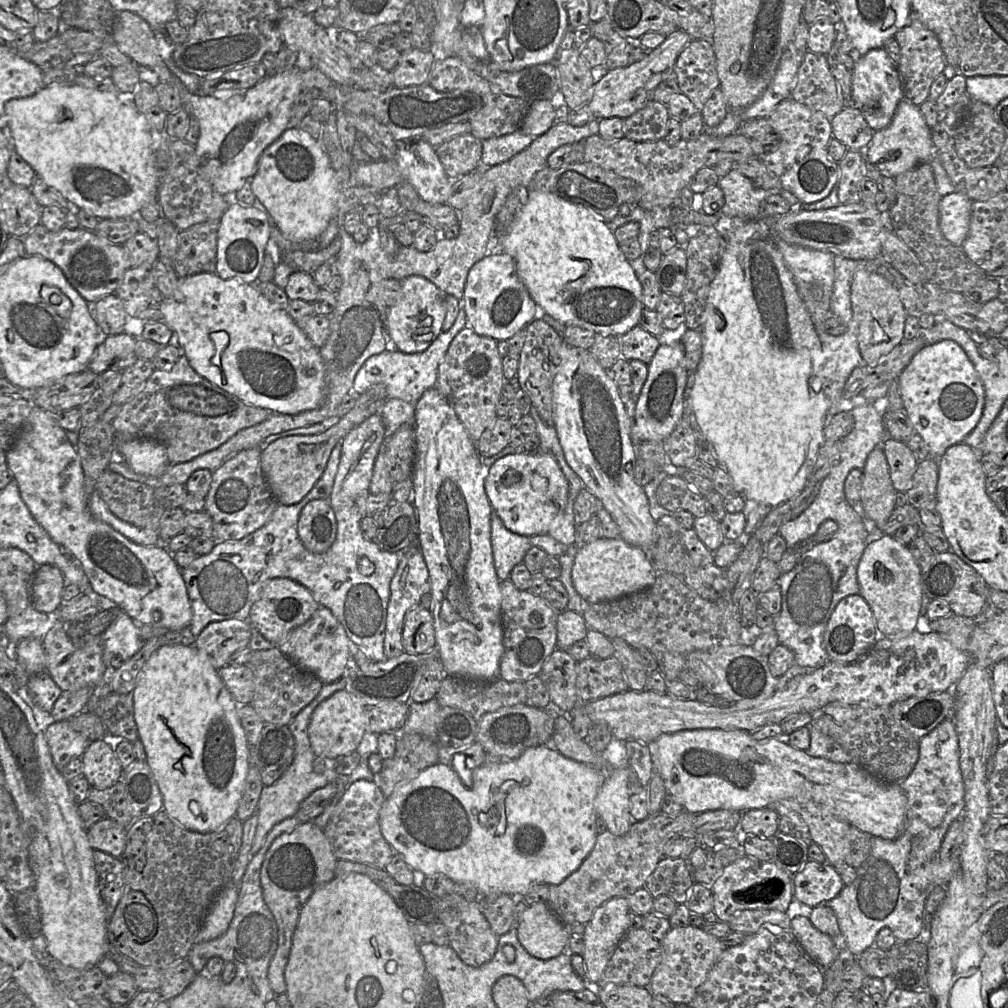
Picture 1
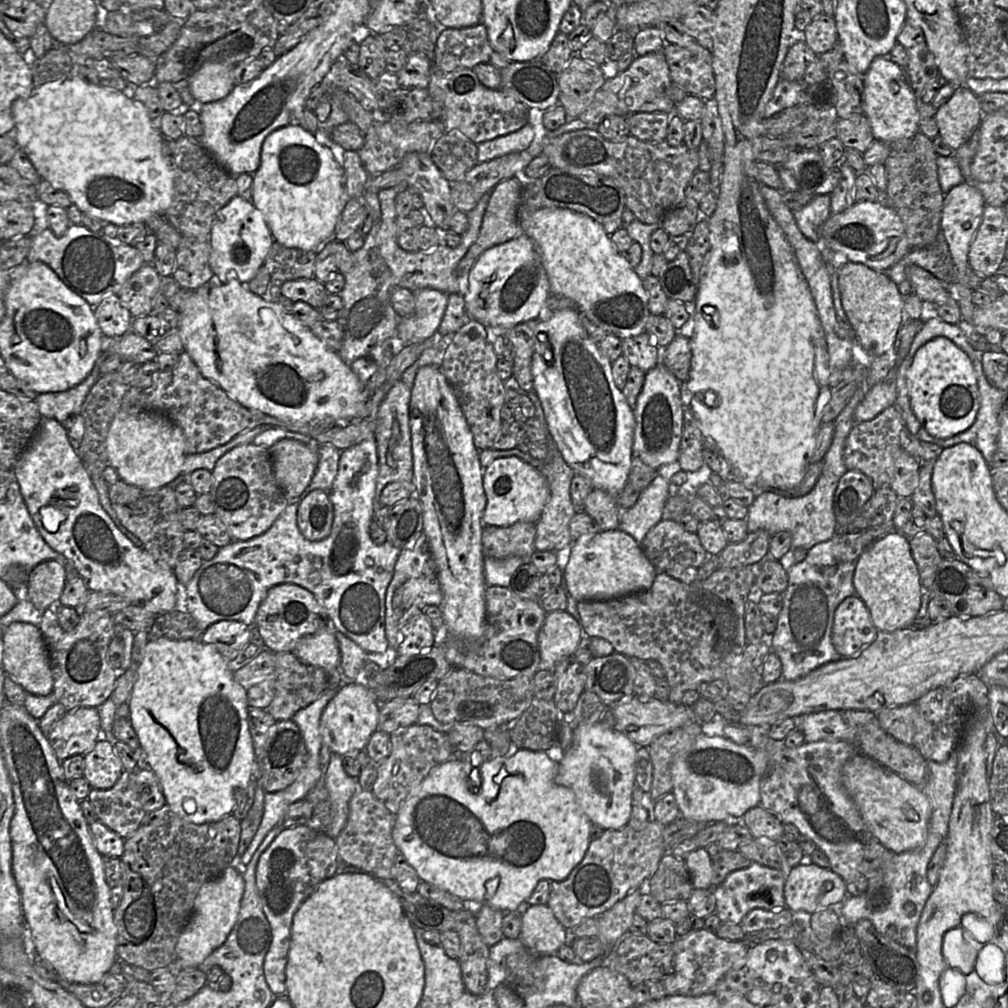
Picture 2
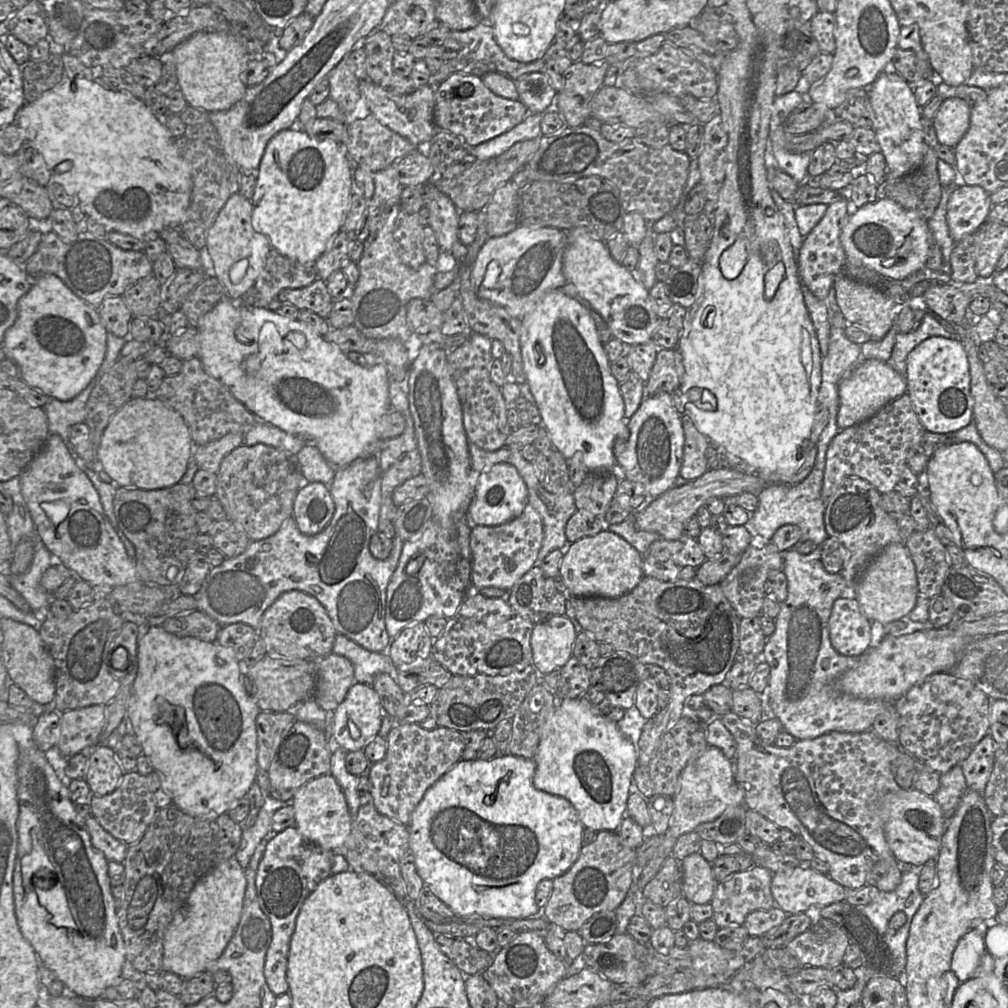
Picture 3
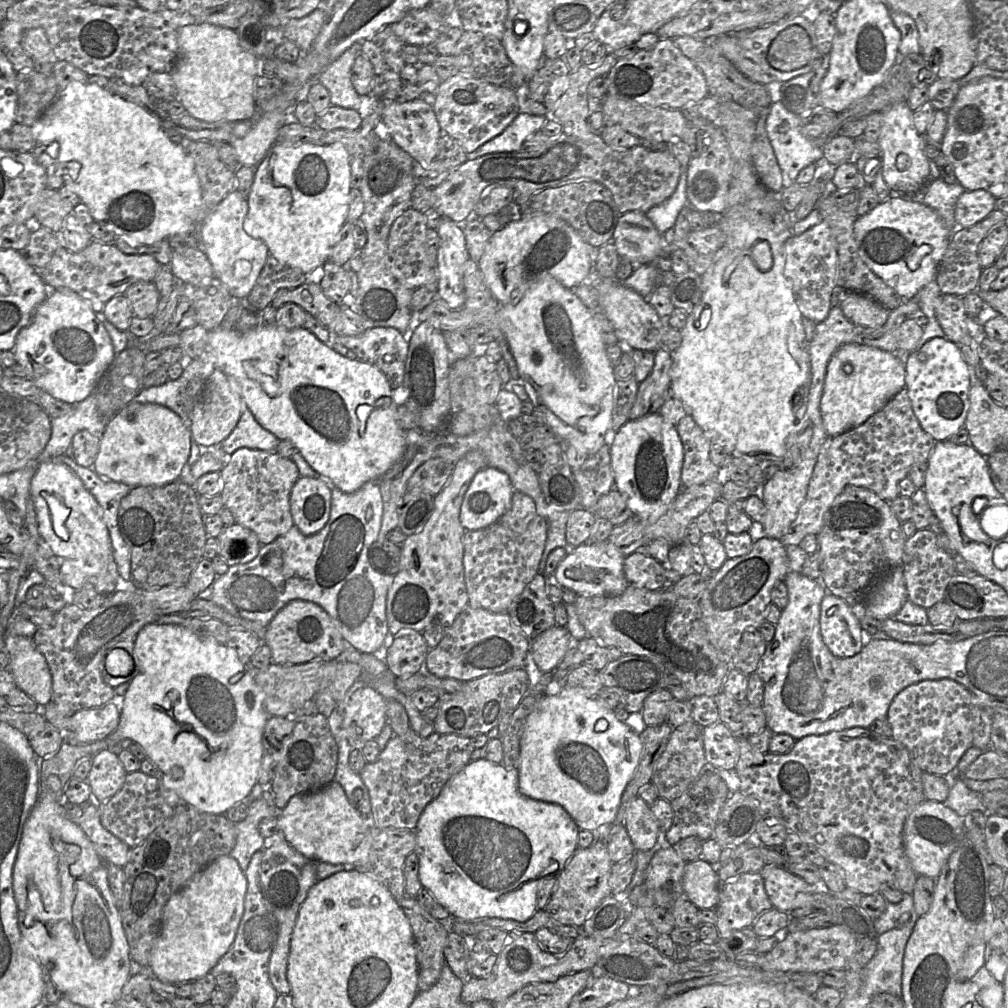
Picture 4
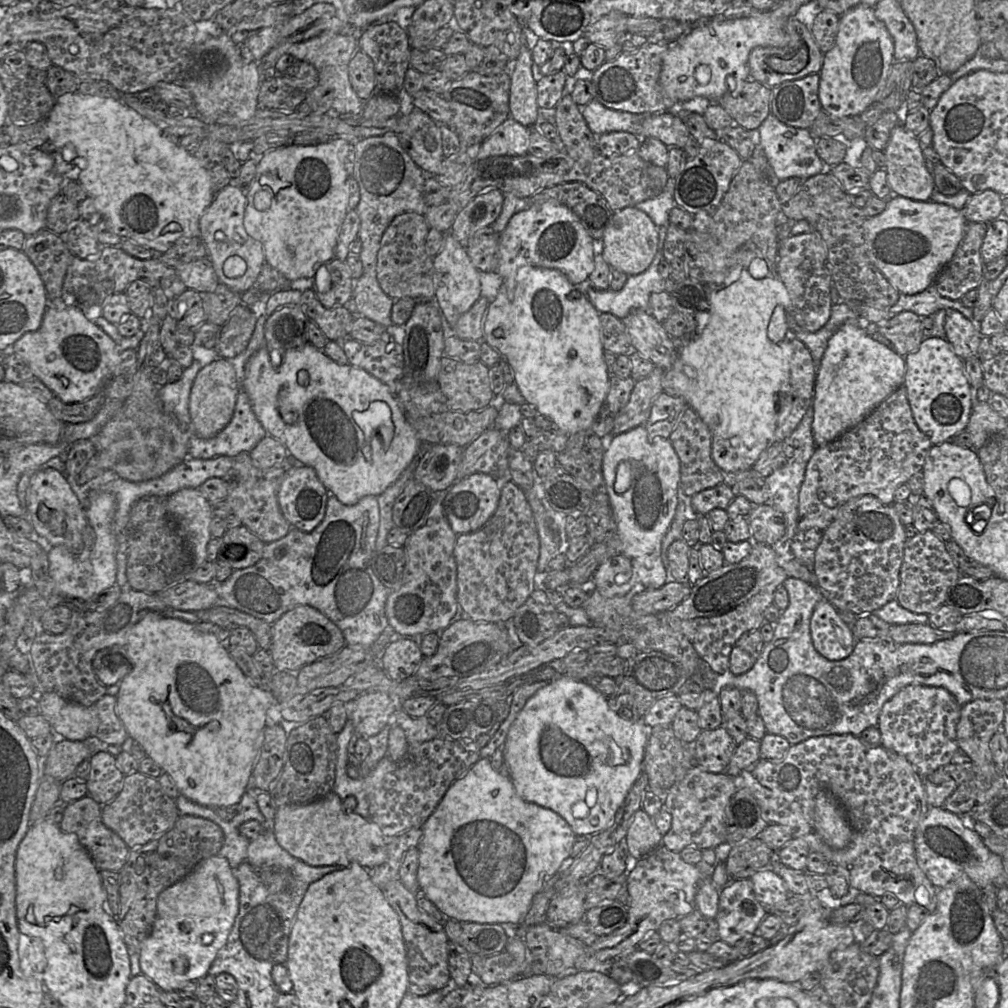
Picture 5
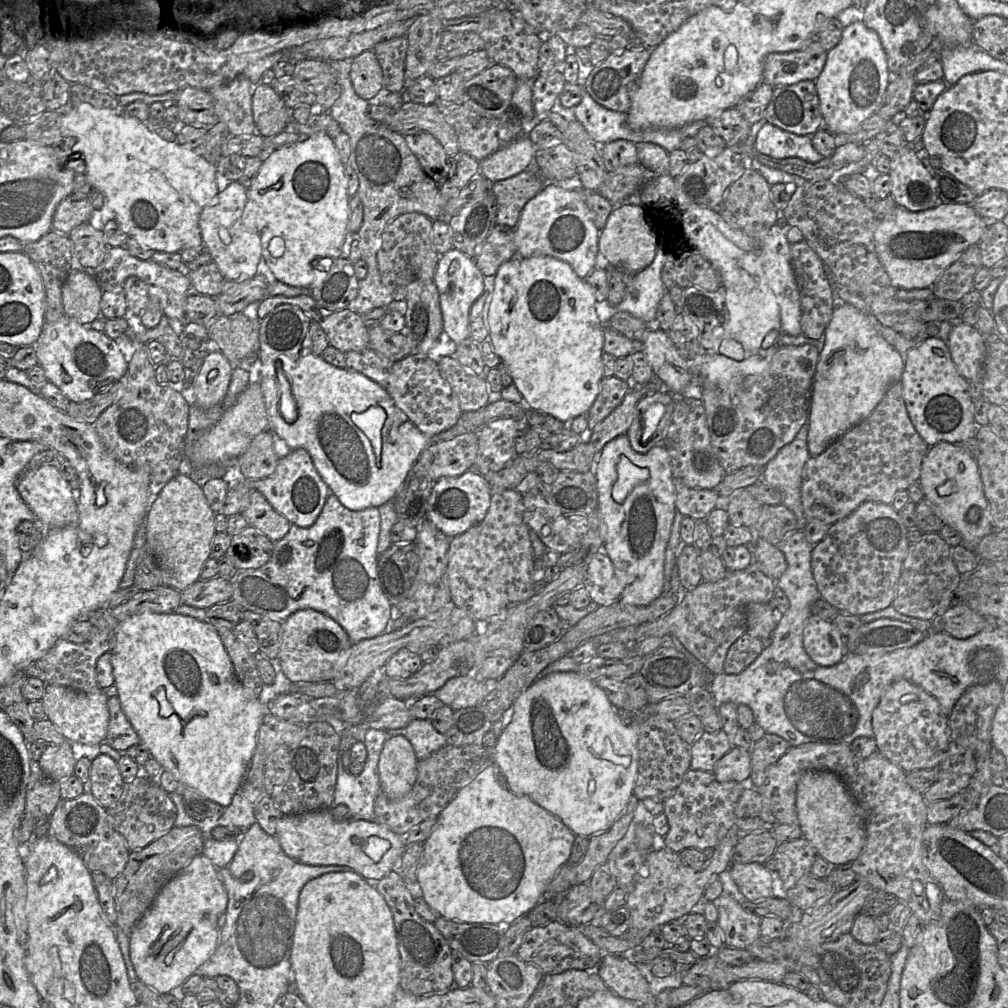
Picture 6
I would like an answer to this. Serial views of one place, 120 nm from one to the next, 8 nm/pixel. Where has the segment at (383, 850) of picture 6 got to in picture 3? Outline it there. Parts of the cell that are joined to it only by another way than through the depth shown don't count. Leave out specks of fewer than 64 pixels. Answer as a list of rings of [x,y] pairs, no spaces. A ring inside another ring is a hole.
[[[331,774],[319,776],[300,787],[295,792],[291,805],[295,811],[295,828],[304,838],[334,855],[341,854],[353,820],[344,793]]]

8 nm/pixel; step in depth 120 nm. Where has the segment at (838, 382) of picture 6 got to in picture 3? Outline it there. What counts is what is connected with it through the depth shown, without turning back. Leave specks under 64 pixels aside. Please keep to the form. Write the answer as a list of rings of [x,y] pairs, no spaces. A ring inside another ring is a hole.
[[[868,359],[857,364],[838,387],[839,411],[837,425],[840,430],[864,422],[881,408],[900,396],[907,394],[907,381],[887,362]]]

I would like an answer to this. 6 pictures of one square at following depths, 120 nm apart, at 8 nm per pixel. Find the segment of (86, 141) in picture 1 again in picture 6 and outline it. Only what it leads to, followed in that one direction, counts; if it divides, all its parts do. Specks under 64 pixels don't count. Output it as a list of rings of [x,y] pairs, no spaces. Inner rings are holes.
[[[88,103],[73,106],[62,118],[62,137],[74,136],[77,143],[73,152],[84,155],[85,175],[95,190],[100,191],[115,213],[121,229],[145,249],[180,253],[188,248],[203,246],[199,218],[202,210],[213,203],[219,194],[218,167],[177,142],[168,142],[150,131],[144,122],[124,116],[121,111],[95,108]]]

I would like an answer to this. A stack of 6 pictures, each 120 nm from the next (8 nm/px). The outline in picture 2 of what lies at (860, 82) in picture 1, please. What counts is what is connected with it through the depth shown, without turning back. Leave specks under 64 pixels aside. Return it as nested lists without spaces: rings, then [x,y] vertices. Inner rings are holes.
[[[876,56],[863,75],[863,83],[862,108],[874,140],[889,144],[892,150],[907,146],[919,130],[919,112],[905,71],[888,56]]]

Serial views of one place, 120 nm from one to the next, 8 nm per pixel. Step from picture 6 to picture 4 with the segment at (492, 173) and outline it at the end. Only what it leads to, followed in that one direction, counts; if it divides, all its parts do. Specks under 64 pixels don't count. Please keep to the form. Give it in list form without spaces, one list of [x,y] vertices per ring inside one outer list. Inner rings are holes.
[[[520,112],[501,134],[475,150],[476,158],[490,153],[519,152],[522,144],[540,131],[546,121],[547,116]]]

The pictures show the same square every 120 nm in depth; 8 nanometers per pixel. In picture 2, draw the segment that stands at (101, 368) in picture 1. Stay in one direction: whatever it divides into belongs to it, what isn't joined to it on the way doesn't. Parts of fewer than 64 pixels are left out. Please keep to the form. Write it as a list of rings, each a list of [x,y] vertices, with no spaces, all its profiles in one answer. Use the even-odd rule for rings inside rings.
[[[132,330],[119,338],[104,338],[103,353],[117,354],[123,361],[132,361],[138,365],[156,361],[159,354],[153,343]]]

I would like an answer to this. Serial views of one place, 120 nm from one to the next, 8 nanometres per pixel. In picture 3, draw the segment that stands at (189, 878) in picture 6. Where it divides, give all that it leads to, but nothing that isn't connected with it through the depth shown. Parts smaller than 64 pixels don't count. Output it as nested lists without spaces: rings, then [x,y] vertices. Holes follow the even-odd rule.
[[[235,857],[218,864],[200,878],[165,931],[162,970],[183,979],[205,972],[208,965],[221,956],[236,931],[245,890],[245,869]]]

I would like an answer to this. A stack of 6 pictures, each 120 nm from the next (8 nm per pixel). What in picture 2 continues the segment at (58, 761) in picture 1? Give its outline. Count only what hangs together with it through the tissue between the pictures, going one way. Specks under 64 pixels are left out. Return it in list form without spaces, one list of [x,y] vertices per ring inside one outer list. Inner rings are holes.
[[[96,707],[67,710],[48,733],[48,741],[60,761],[84,755],[94,748],[101,720]]]

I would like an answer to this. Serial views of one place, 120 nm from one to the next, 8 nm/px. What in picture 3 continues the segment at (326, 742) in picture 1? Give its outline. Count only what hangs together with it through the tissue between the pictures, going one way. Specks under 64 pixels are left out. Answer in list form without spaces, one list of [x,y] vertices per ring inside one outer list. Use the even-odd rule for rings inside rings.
[[[354,682],[349,688],[345,699],[334,712],[329,714],[335,742],[346,752],[363,751],[365,745],[378,735],[383,716],[385,715],[380,699],[373,688],[370,685],[357,682]]]

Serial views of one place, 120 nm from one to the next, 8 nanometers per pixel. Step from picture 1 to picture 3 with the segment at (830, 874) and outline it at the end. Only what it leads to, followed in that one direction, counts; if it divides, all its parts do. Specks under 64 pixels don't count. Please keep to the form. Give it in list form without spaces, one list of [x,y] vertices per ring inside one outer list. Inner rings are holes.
[[[809,864],[787,870],[776,872],[772,875],[771,893],[775,901],[775,906],[781,908],[788,915],[803,912],[813,912],[821,907],[833,903],[845,901],[847,889],[830,878],[829,875],[821,874]]]

